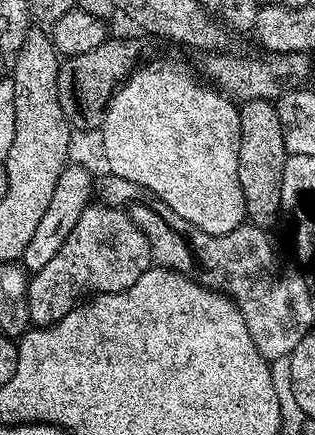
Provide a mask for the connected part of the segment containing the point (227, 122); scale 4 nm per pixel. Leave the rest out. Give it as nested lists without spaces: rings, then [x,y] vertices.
[[[152,60],[149,64],[141,63],[133,71],[132,75],[117,88],[108,107],[104,109],[104,121],[100,123],[98,137],[100,144],[104,147],[104,160],[108,163],[107,171],[118,178],[126,178],[126,182],[138,182],[146,186],[174,214],[186,218],[190,226],[198,226],[198,230],[206,230],[206,234],[230,234],[239,224],[245,223],[246,213],[244,211],[244,195],[242,194],[242,182],[238,182],[238,146],[240,145],[240,109],[228,97],[216,91],[215,87],[198,81],[192,77],[192,72],[180,60]]]

